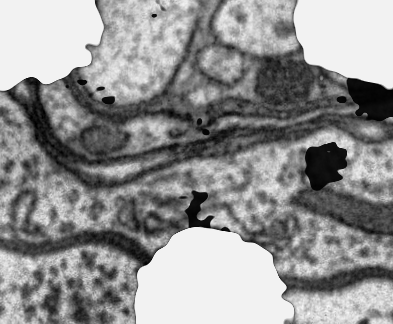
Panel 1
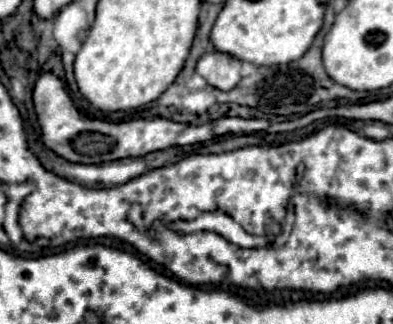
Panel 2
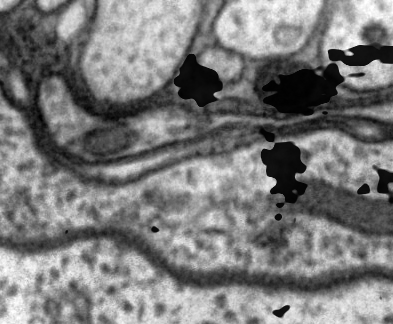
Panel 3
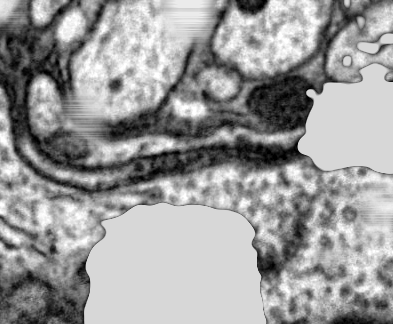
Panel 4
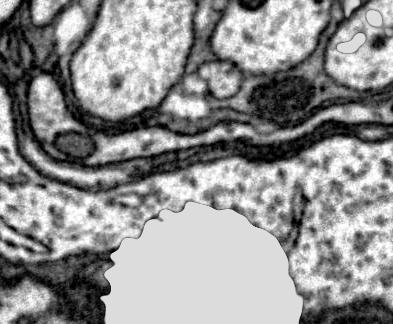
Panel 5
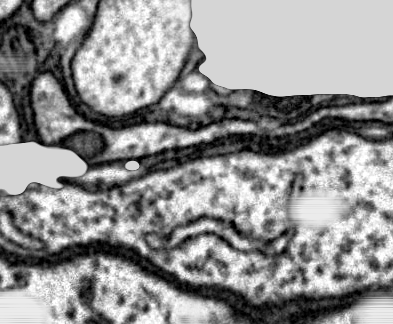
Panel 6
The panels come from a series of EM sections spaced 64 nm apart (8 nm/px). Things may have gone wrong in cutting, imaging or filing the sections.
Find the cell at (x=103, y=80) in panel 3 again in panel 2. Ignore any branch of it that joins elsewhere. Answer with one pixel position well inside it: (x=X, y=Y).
(x=143, y=32)

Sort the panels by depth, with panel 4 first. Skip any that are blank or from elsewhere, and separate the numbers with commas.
4, 5, 6, 2, 1, 3

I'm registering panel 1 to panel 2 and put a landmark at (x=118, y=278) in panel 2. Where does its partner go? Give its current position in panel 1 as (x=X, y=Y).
(x=115, y=281)

